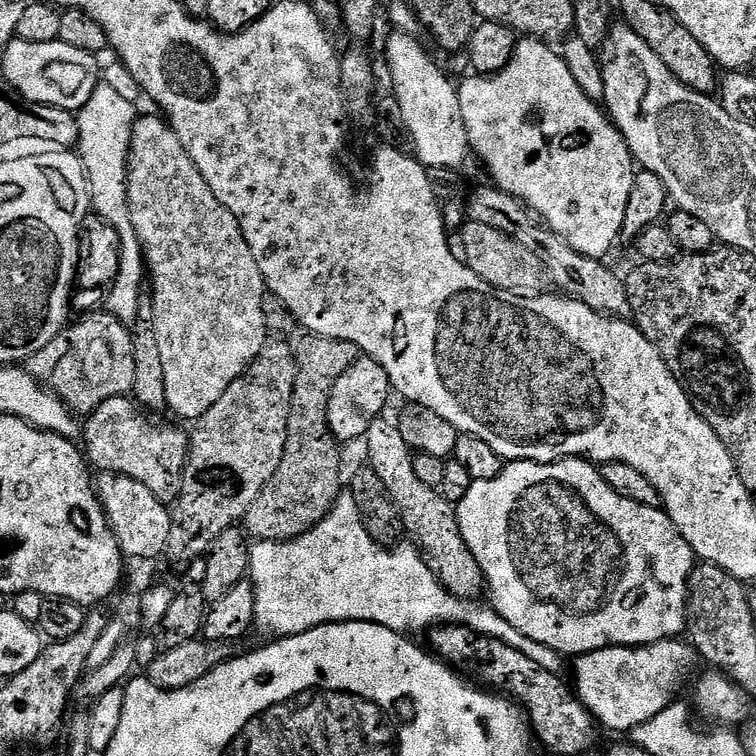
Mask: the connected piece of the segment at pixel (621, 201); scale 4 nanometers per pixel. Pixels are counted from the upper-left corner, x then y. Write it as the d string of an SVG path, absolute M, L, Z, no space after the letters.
M521 39L515 50L512 51L507 66L501 72L494 76L473 75L472 80L464 80L458 84L456 98L460 103L460 121L464 124L464 134L468 137L469 149L474 153L474 156L476 152L477 158L481 161L476 160L482 165L483 171L488 171L492 175L490 180L495 187L520 200L529 212L543 221L549 232L554 232L557 236L562 237L570 247L578 250L578 254L604 258L607 257L608 252L608 244L604 240L618 240L621 237L620 223L626 212L626 198L630 183L628 143L624 141L624 135L620 133L620 129L616 127L615 123L602 110L600 113L599 108L592 105L591 100L583 94L584 90L580 82L572 76L565 57L560 52L559 54L551 52L548 48L551 47L543 40Z

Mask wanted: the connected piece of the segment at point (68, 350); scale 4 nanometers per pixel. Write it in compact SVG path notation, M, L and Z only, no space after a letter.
M106 310L84 314L77 324L65 327L42 350L38 350L26 361L26 371L73 413L87 414L102 402L115 396L123 396L132 383L132 337L129 329Z

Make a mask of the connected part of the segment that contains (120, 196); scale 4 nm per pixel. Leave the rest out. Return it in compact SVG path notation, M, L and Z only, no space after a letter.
M97 83L91 96L76 114L79 136L76 157L83 175L86 174L88 196L94 210L93 215L105 222L122 216L127 197L127 154L132 125L138 116L133 104L124 98L112 85Z

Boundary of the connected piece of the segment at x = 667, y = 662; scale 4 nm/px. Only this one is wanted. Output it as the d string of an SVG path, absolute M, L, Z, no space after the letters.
M672 639L638 647L610 646L588 652L573 661L574 694L603 729L629 733L675 701L676 692L689 672L699 665L700 659L690 644Z

